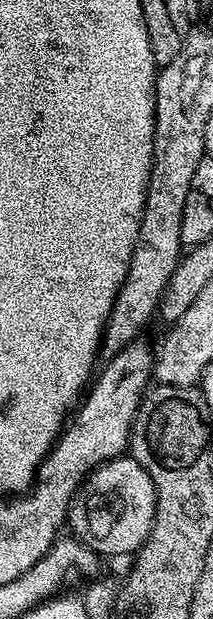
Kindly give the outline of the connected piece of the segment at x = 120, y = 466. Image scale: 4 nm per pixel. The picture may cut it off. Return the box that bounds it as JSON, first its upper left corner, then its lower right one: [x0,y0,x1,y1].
[66,455,155,558]

